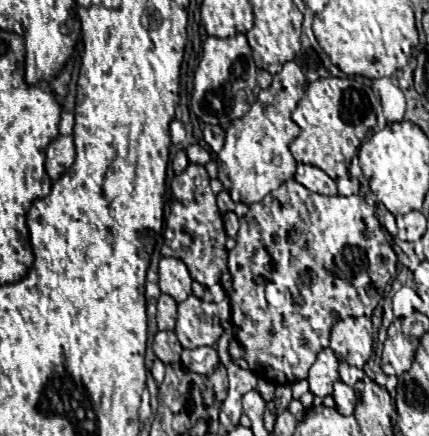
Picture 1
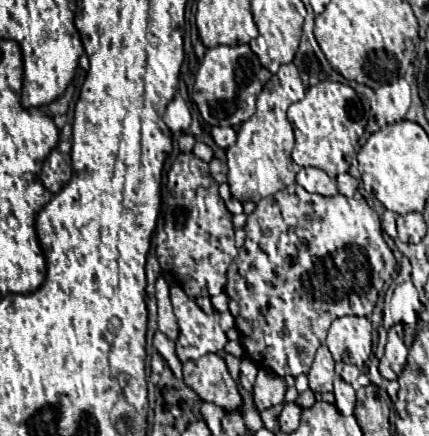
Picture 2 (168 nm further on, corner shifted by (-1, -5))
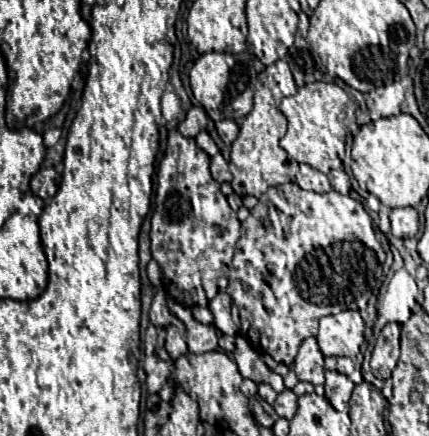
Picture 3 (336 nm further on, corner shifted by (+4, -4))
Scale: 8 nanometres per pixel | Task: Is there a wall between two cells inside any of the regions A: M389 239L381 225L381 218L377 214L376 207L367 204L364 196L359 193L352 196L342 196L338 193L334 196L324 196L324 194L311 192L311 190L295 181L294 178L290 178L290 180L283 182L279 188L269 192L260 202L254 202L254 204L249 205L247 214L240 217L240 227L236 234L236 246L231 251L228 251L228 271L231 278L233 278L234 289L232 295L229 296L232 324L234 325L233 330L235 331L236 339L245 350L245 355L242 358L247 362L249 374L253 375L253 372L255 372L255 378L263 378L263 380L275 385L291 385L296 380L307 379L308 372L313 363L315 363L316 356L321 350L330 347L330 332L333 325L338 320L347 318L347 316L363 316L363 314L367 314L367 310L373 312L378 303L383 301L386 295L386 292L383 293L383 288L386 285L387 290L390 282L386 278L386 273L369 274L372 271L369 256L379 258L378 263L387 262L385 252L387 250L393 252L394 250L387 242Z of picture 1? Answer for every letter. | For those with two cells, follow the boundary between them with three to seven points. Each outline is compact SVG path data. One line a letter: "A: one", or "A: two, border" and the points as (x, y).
A: one

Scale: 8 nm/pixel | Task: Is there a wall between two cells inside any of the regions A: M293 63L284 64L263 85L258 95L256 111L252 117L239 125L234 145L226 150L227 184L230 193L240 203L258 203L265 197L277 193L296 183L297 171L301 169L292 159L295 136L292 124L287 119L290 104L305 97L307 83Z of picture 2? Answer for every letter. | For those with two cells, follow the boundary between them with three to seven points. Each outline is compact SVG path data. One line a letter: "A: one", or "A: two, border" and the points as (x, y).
A: one

